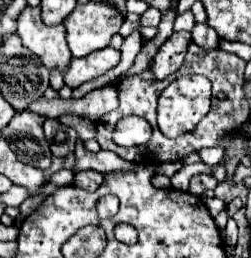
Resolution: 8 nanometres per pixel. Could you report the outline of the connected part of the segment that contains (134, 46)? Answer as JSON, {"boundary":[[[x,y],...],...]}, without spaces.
{"boundary":[[[135,28],[125,40],[126,41],[124,42],[120,50],[121,60],[118,65],[108,70],[97,79],[84,83],[82,84],[82,86],[78,86],[78,88],[76,88],[76,92],[74,92],[72,96],[82,96],[82,94],[86,94],[86,92],[89,92],[94,88],[105,86],[109,83],[110,80],[122,75],[130,69],[130,67],[134,63],[135,56],[137,56],[142,48],[139,28]]]}

